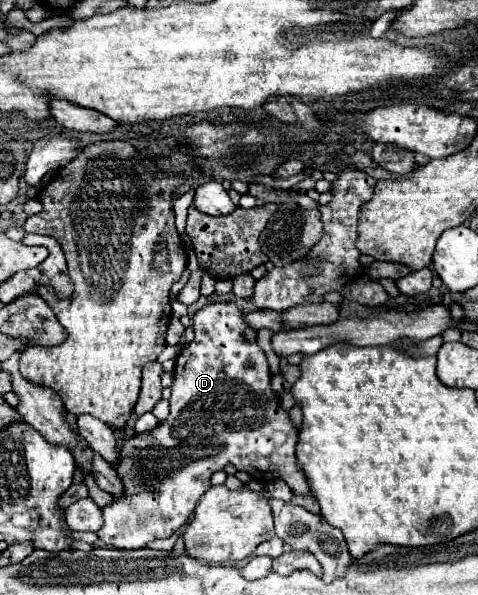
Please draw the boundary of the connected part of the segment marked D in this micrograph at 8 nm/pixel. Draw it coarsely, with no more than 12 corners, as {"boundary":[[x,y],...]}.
{"boundary":[[242,306],[192,318],[170,418],[120,450],[98,538],[170,538],[228,462],[296,470],[298,428]]}

